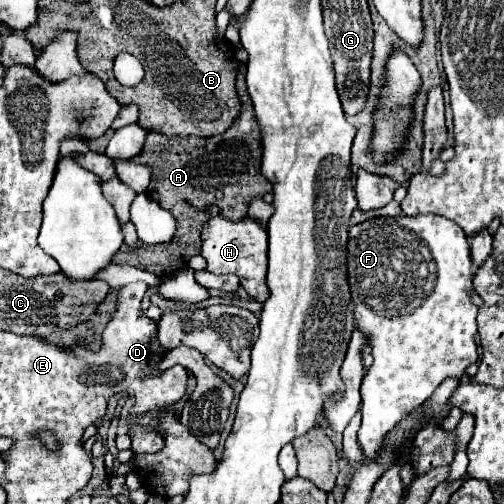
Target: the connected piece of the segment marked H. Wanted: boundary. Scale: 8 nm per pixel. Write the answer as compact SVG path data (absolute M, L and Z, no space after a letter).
M214 216L202 228L202 246L200 256L206 260L206 270L214 274L236 274L240 286L256 302L266 302L270 296L266 286L266 266L268 266L268 234L258 220L242 218L238 222L224 216Z

